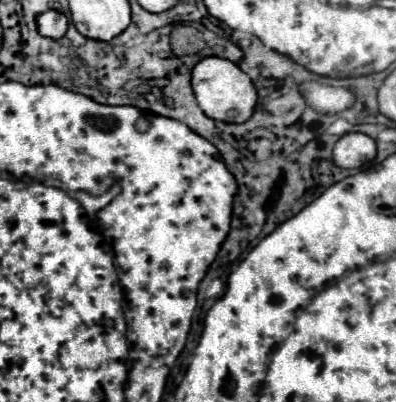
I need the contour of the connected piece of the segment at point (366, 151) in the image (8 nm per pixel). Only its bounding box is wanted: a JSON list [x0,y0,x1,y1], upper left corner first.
[333,132,377,168]

